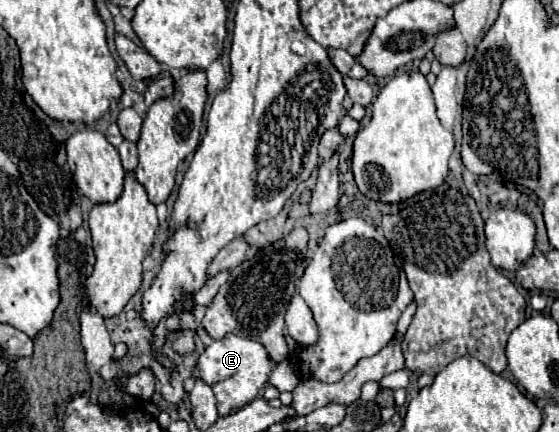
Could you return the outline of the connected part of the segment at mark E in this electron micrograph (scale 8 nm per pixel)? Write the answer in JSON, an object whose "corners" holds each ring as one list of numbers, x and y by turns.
{"corners":[[226,334,222,340,212,342,198,358,198,376,214,390,220,416,228,416,236,408,252,402,268,382,272,368,274,362,268,358,268,352,264,350,264,346,260,346,260,342,236,334]]}

